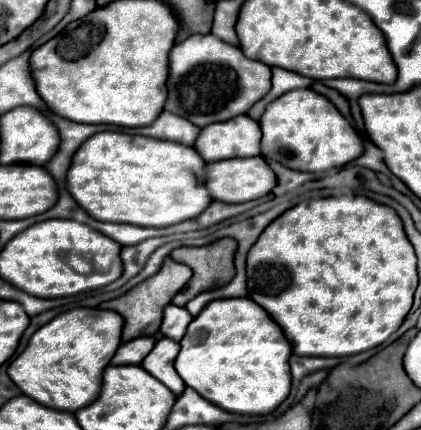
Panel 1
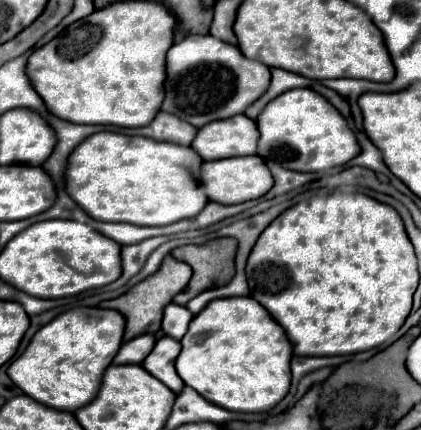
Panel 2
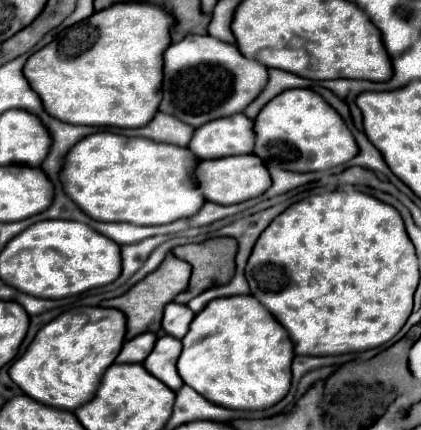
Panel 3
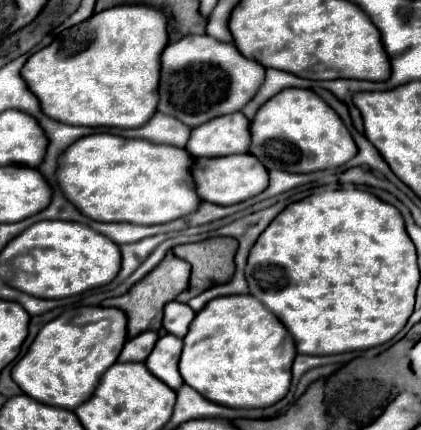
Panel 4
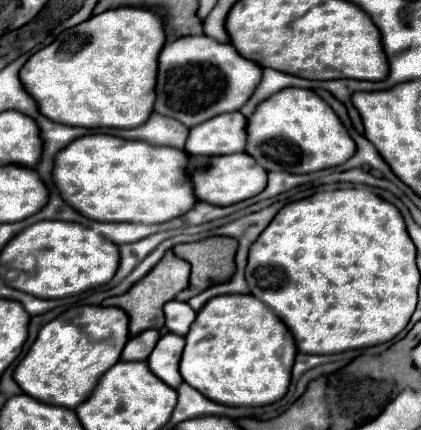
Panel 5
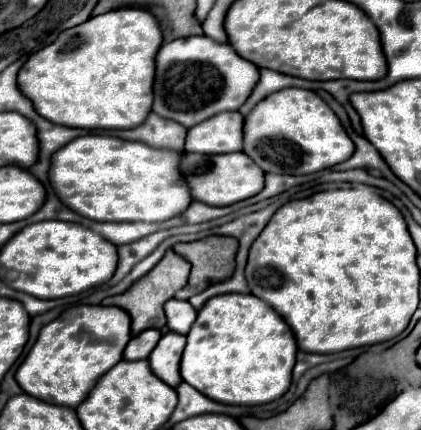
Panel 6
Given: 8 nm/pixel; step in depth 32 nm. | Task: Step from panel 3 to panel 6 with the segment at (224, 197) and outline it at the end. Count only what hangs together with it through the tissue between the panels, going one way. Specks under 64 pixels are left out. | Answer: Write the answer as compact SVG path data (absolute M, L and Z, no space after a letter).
M184 152L182 174L190 186L192 198L210 206L230 206L250 196L256 196L264 188L264 178L266 178L264 170L244 152L216 154L216 156L200 156Z

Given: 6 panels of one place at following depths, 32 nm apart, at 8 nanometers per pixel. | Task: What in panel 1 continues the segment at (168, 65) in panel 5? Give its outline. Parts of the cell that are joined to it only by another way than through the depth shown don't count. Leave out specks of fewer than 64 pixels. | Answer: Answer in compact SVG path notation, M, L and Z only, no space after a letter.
M194 34L184 42L176 44L170 52L170 76L168 76L168 100L164 110L174 112L182 118L188 118L198 128L204 128L214 122L226 122L232 116L246 114L260 98L270 90L270 66L250 60L238 46L222 42L212 34Z

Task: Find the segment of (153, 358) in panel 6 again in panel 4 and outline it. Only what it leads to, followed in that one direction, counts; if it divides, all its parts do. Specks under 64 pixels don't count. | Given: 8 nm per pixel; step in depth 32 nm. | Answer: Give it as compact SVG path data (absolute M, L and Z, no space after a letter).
M164 334L152 354L148 356L148 360L144 362L146 368L156 376L160 378L164 384L168 384L172 390L178 390L184 380L178 372L178 360L180 360L180 352L182 352L182 340L172 336L172 334Z

